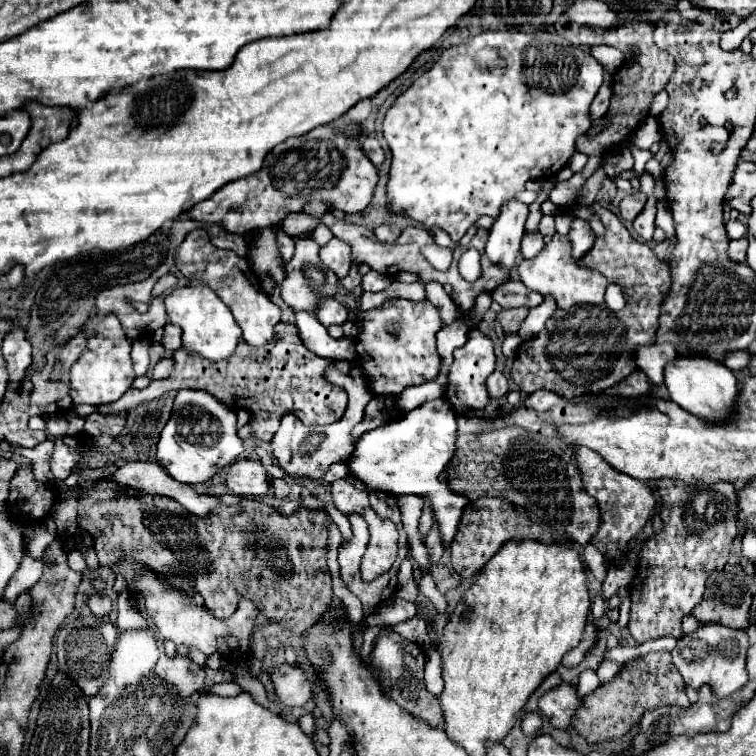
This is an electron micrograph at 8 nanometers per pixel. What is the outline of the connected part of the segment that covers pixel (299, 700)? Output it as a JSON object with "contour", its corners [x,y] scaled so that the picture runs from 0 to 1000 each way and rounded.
{"contour":[[[364,880],[356,885],[364,922],[377,935],[401,935],[411,925],[414,903],[406,901],[396,882]]]}

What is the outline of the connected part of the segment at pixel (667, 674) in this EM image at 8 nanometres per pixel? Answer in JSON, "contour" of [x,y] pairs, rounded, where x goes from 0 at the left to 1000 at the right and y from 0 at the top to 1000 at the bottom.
{"contour":[[[858,864],[848,872],[840,872],[819,888],[819,893],[790,909],[782,919],[769,925],[766,938],[758,946],[755,962],[774,975],[776,983],[795,983],[819,978],[827,970],[835,967],[837,959],[843,959],[853,940],[864,940],[874,933],[896,933],[901,938],[909,938],[914,930],[906,917],[906,903],[901,901],[901,893],[896,885],[890,885],[888,866],[885,864]]]}

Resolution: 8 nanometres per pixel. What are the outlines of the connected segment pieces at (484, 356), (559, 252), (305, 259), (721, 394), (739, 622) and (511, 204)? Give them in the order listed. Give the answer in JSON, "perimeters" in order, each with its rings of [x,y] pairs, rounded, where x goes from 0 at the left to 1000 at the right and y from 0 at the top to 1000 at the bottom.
{"perimeters":[[[[623,435],[623,438],[620,438],[620,451],[618,451],[610,462],[602,462],[599,475],[602,475],[602,478],[599,478],[597,491],[594,491],[590,526],[602,540],[618,536],[618,538],[626,538],[626,541],[639,541],[639,538],[644,536],[644,530],[647,530],[642,504],[644,504],[644,499],[652,493],[655,478],[657,478],[652,451],[649,451],[642,440],[636,440],[634,435]]],[[[734,308],[729,321],[724,321],[718,327],[718,332],[713,332],[710,340],[705,343],[692,343],[687,348],[684,356],[689,372],[705,382],[713,385],[718,393],[729,390],[737,398],[739,409],[755,409],[758,403],[795,403],[798,401],[798,390],[803,382],[803,369],[776,353],[766,353],[763,345],[755,340],[755,324],[753,324],[753,313],[750,311],[739,311]]],[[[393,316],[390,337],[382,345],[382,351],[377,351],[377,369],[369,377],[374,398],[382,406],[388,406],[388,411],[417,414],[417,409],[427,393],[440,393],[446,388],[446,377],[448,377],[446,364],[438,356],[433,356],[422,343],[422,324],[411,316]]],[[[898,472],[880,483],[880,512],[888,530],[933,557],[962,557],[970,549],[975,528],[975,504],[967,488],[938,472]]],[[[948,755],[935,769],[927,800],[917,808],[927,824],[954,824],[970,832],[991,829],[993,784],[978,761]]],[[[684,263],[668,266],[663,284],[647,303],[647,319],[642,327],[642,335],[652,348],[663,348],[668,351],[668,356],[679,356],[689,329],[689,313],[694,308],[697,284],[700,271]]]]}

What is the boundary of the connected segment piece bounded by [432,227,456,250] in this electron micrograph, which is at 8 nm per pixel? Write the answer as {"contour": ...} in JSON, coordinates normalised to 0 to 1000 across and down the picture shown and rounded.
{"contour":[[[575,300],[574,303],[571,303],[571,310],[573,310],[575,320],[579,324],[585,327],[591,327],[599,331],[602,329],[603,321],[599,321],[593,308],[587,306],[586,303],[581,300]]]}

